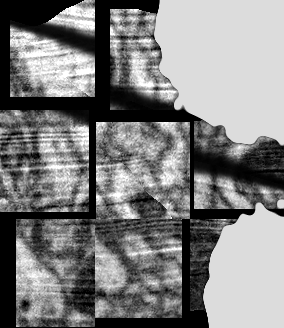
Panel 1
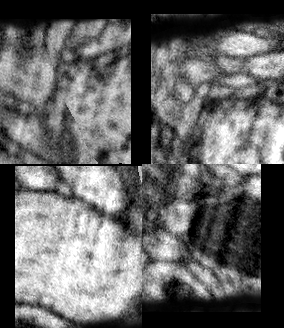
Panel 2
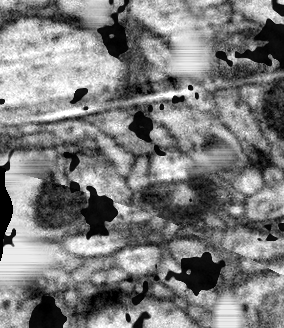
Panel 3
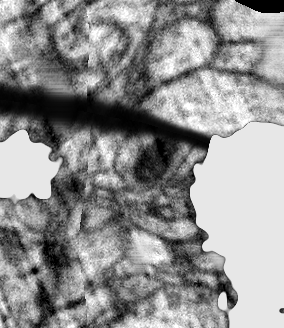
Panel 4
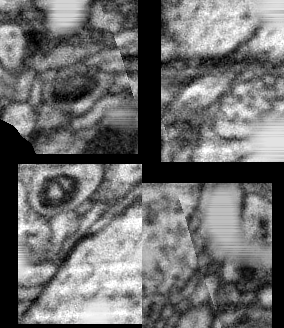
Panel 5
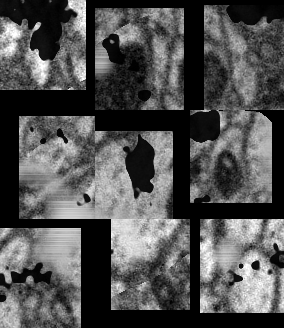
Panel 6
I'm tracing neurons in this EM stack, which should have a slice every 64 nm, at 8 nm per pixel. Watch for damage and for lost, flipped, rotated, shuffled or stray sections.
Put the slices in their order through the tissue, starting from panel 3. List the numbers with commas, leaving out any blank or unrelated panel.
3, 1, 2, 4, 6, 5

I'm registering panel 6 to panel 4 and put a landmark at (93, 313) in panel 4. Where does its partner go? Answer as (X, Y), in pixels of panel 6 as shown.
(49, 327)

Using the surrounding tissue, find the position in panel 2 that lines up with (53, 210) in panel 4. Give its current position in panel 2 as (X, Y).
(58, 33)

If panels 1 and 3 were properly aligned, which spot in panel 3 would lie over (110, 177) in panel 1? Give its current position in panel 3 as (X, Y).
(191, 124)

